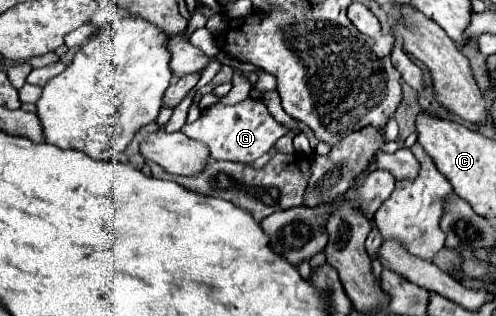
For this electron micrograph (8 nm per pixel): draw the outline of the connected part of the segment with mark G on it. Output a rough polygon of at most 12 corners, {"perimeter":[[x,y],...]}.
{"perimeter":[[263,100],[213,104],[181,130],[215,160],[269,154],[291,132]]}

